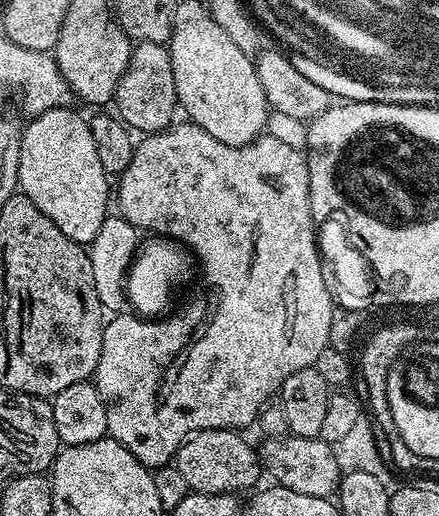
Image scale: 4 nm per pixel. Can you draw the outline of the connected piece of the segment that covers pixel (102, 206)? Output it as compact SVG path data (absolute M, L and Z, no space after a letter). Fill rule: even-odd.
M59 108L43 114L35 114L25 123L20 148L20 172L18 185L21 193L32 200L64 236L73 242L88 244L100 232L100 224L108 216L106 205L112 202L112 182L100 164L100 156L96 156L96 143L92 141L89 121L74 111L74 108Z

